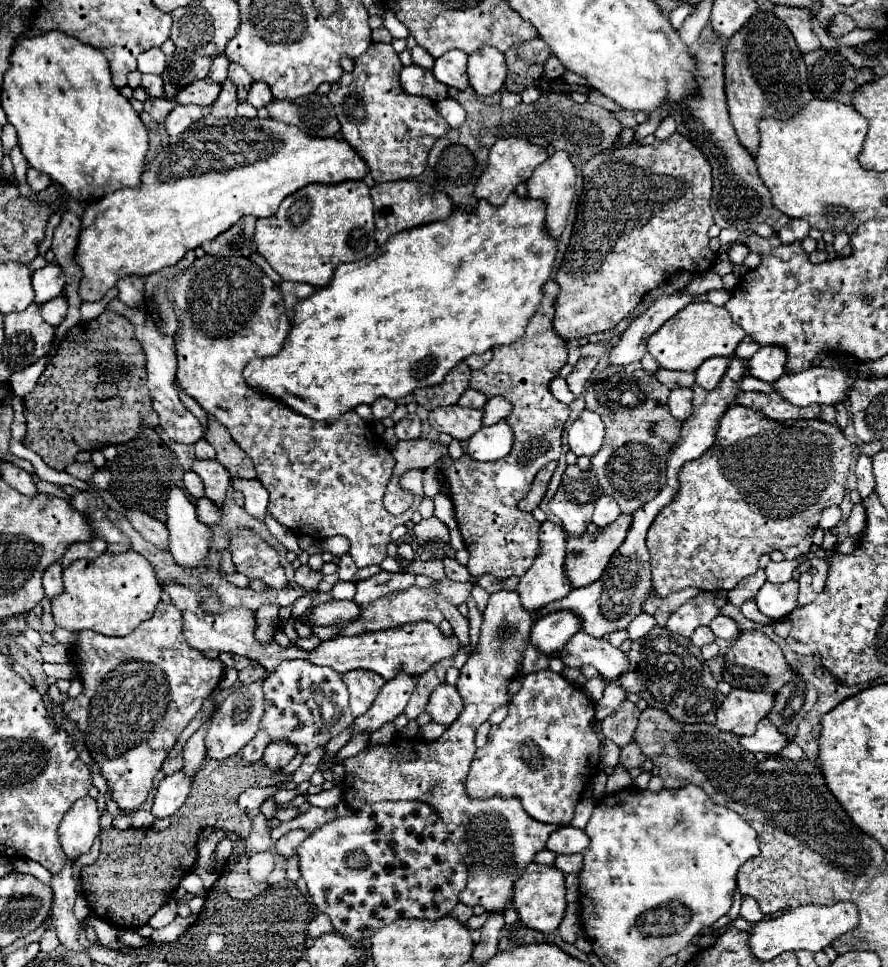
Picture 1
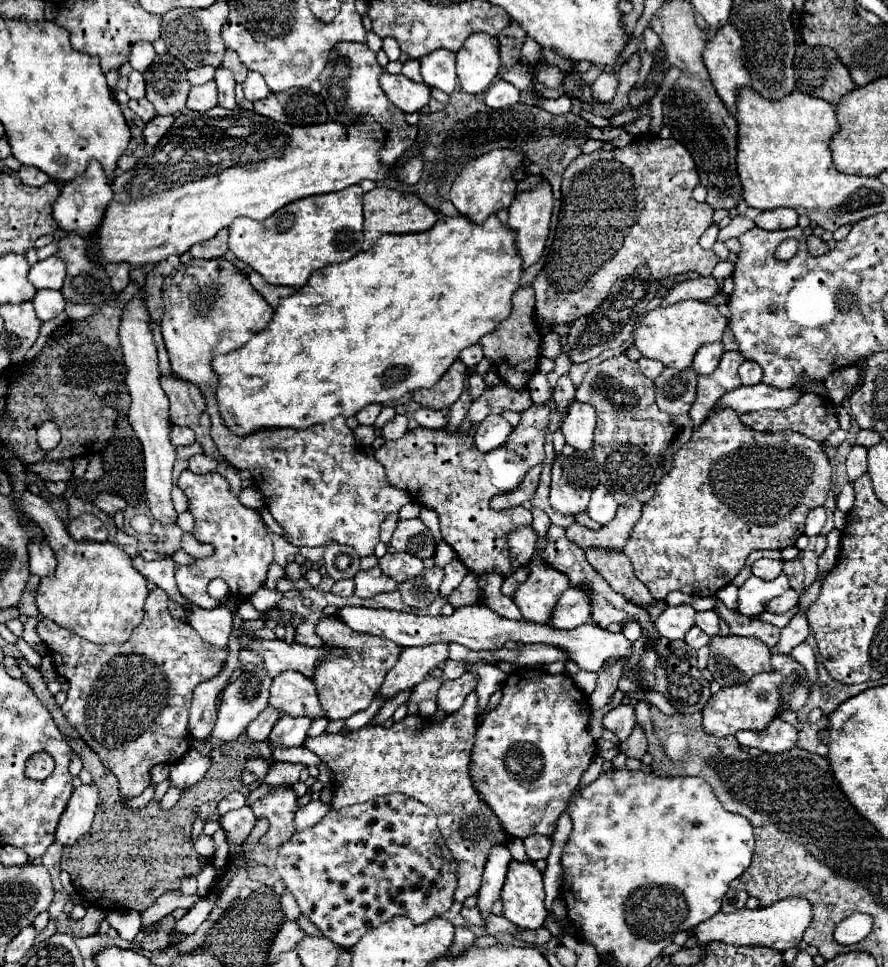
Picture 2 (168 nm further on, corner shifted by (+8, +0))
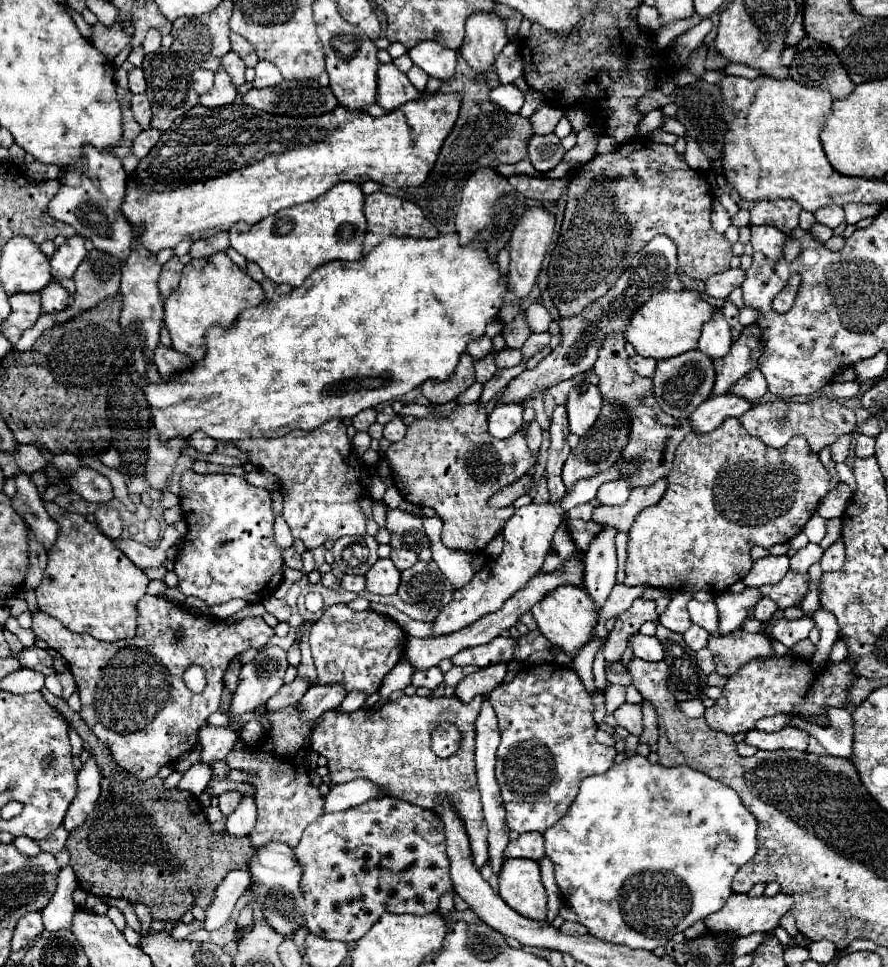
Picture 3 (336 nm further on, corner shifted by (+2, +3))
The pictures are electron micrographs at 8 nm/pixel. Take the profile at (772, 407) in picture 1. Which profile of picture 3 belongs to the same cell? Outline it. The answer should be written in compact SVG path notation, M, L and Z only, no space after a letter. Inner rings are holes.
M817 397L807 403L795 401L759 403L751 409L751 413L741 415L739 421L751 435L763 439L769 447L783 447L793 435L803 435L807 437L813 453L819 453L823 447L831 445L839 435L851 433L855 429L855 413L829 397Z

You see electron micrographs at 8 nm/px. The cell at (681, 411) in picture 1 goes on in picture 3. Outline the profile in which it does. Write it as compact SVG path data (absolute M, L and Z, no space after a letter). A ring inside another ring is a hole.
M697 349L673 359L661 359L655 375L653 375L653 391L655 391L655 399L659 403L659 407L673 415L673 417L689 417L699 403L703 403L707 397L707 393L711 393L711 385L715 383L715 371L713 371L713 363L707 355L699 353Z

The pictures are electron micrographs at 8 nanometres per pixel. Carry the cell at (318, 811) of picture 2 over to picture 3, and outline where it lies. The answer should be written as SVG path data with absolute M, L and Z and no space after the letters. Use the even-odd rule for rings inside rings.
M355 779L343 785L335 785L327 795L325 795L325 813L335 813L335 811L345 811L355 805L361 805L363 801L381 797L383 791L375 789L371 781Z

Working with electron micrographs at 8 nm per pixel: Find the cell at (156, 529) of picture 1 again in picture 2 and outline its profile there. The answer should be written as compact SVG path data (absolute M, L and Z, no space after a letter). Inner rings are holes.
M97 494L93 498L93 506L97 506L103 512L115 514L119 510L125 510L125 500L119 498L119 496L113 496L113 494Z

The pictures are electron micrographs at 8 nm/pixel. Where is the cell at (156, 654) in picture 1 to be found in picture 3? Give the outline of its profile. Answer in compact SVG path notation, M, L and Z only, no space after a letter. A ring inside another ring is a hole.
M153 595L141 597L137 609L137 637L121 643L117 651L115 643L73 633L47 613L37 613L31 629L65 657L81 697L79 715L109 747L115 763L139 781L147 781L163 765L173 763L179 755L197 747L199 729L221 705L223 675L231 659L249 647L261 649L275 631L263 617L247 617L239 623L225 625L213 617L191 615L177 603ZM191 665L207 671L207 687L203 693L191 693L183 681L183 673Z

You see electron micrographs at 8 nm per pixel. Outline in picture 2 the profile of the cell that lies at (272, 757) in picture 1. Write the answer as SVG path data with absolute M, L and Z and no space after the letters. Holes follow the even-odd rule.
M281 716L279 722L273 726L269 738L273 746L287 746L287 748L301 746L311 722L313 720L305 716Z

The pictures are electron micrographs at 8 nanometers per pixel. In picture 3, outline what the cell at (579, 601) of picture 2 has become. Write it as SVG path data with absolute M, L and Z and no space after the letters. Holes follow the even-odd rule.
M603 529L599 537L591 541L589 551L585 553L585 573L583 573L583 587L589 599L601 609L615 585L617 573L617 555L615 555L615 535L617 529Z

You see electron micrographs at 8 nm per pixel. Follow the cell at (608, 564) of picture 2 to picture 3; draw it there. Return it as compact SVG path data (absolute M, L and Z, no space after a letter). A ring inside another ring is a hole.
M571 519L571 529L573 529L573 537L575 537L575 543L579 545L579 549L583 549L583 553L589 549L591 541L603 531L599 525L595 525L593 521L573 521Z

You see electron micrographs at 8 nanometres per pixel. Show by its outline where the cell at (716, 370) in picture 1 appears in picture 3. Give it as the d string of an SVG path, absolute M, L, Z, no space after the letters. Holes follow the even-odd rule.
M715 309L715 317L703 325L703 333L699 339L699 351L711 359L721 359L731 347L731 333L725 317L719 309Z

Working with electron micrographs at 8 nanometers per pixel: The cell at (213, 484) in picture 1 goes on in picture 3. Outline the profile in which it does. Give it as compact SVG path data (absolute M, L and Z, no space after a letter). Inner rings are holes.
M195 471L183 473L181 489L181 509L189 527L185 543L177 551L173 569L179 577L181 593L185 597L193 595L197 599L203 599L207 605L219 605L231 599L245 599L247 603L259 603L269 599L283 581L283 557L273 539L275 517L271 511L269 491L253 487L237 475L199 475Z

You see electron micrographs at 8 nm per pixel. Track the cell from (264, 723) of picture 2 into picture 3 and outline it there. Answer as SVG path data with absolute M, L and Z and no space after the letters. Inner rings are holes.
M297 677L293 683L281 685L281 689L267 701L267 711L271 713L271 711L279 711L283 707L295 705L307 689L309 689L309 681L303 677Z

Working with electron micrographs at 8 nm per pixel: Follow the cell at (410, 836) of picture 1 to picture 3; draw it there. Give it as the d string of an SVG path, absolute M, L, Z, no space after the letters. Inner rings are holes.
M379 797L347 811L321 815L307 825L293 851L303 869L299 887L305 897L305 923L311 933L323 939L355 943L385 911L427 915L437 909L445 893L453 891L441 817L435 811L397 797Z

